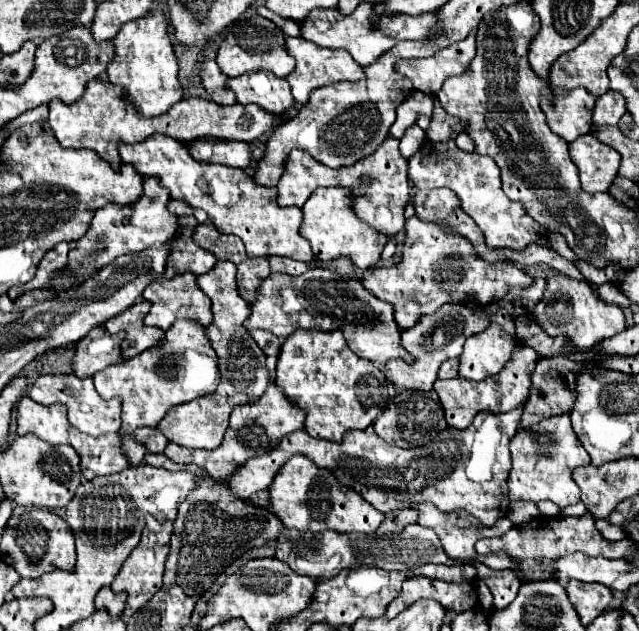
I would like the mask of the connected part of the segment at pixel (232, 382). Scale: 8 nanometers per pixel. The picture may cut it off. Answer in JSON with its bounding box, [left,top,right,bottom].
[158,261,272,449]

